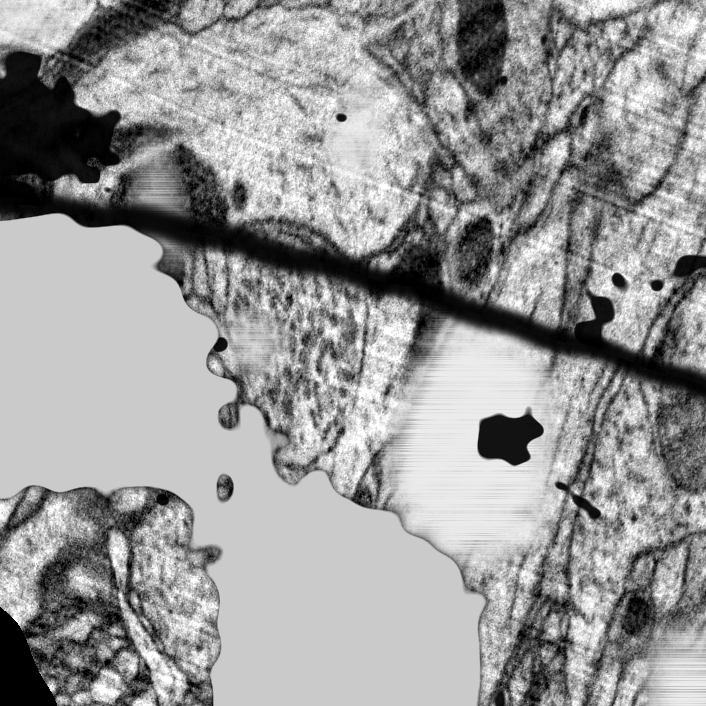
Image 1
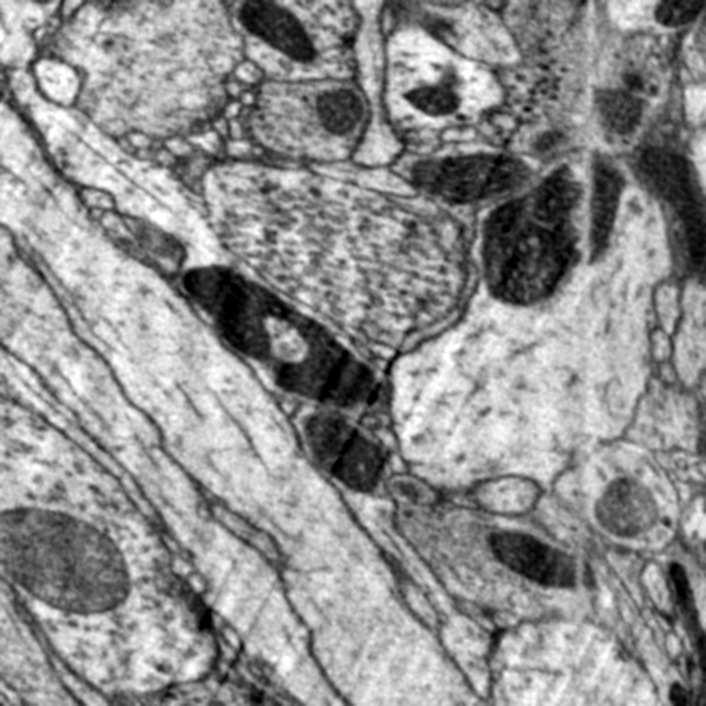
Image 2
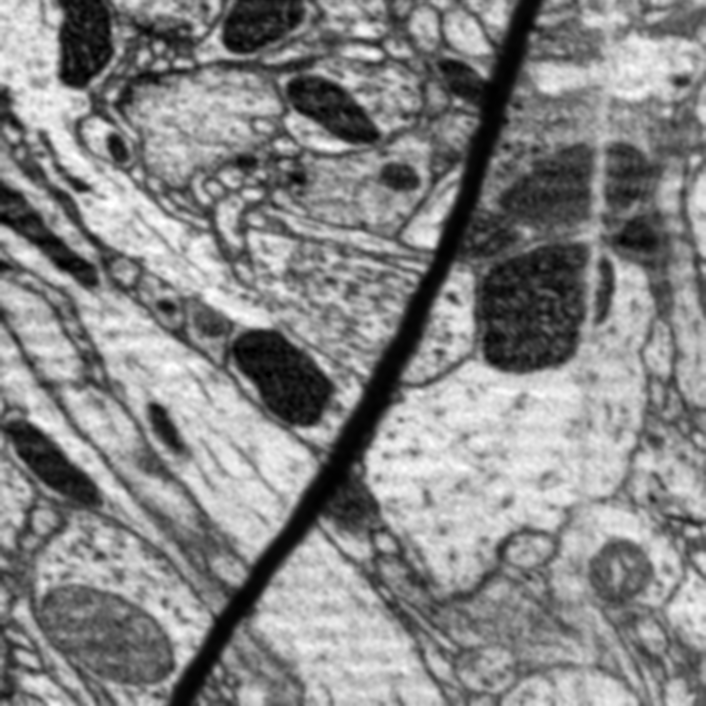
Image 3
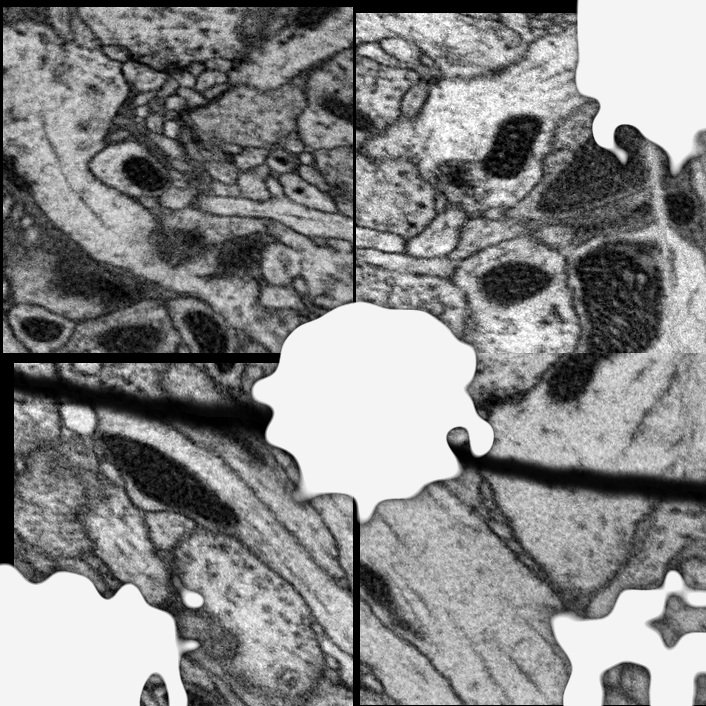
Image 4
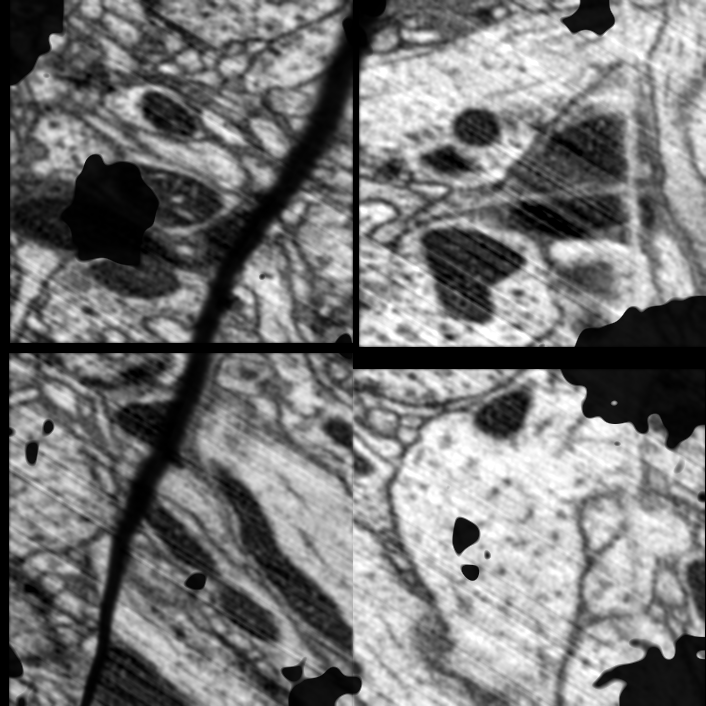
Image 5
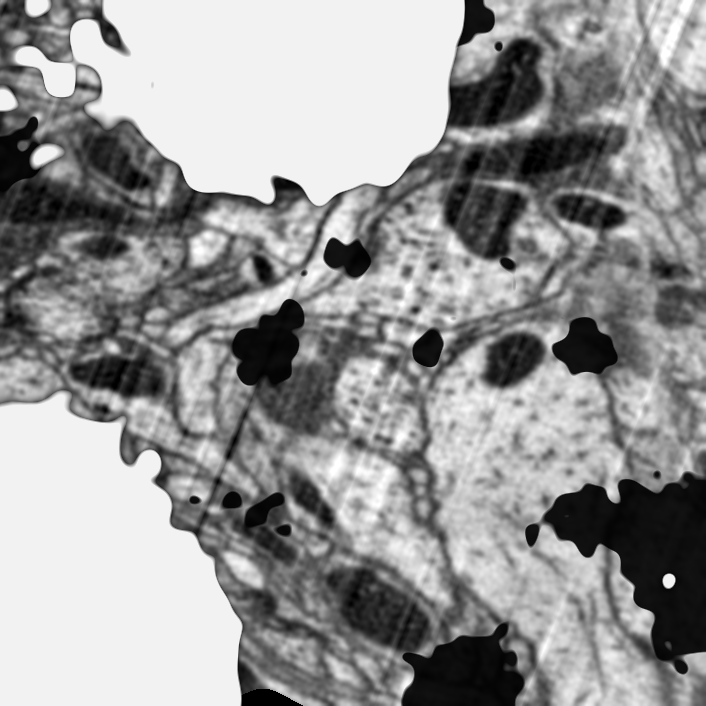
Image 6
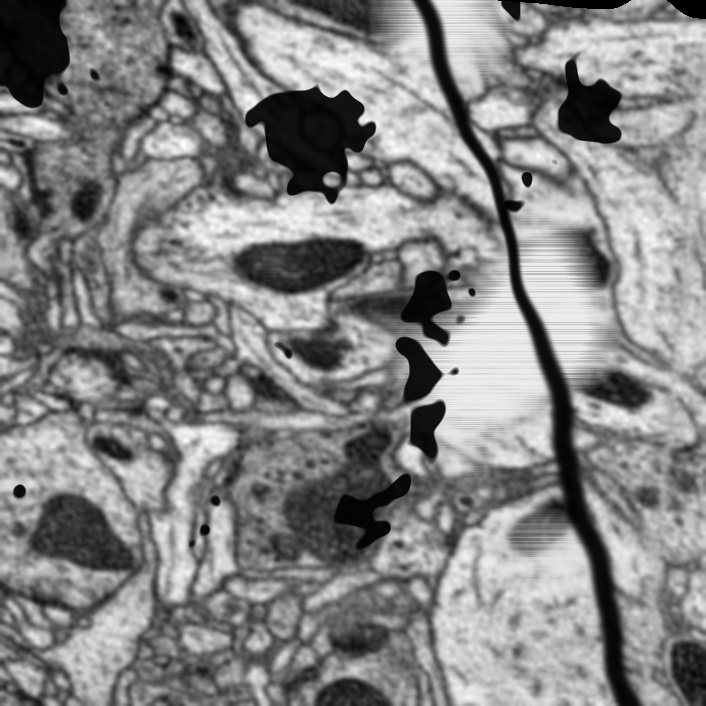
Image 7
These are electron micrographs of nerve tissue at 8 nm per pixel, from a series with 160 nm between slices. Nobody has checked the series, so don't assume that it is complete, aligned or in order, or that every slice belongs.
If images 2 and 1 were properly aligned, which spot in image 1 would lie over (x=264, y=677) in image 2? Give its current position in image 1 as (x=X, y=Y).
(x=705, y=228)

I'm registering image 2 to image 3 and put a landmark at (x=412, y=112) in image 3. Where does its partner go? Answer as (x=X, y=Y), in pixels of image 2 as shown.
(x=354, y=32)

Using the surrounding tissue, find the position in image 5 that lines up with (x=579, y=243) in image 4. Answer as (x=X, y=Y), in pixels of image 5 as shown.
(x=546, y=228)

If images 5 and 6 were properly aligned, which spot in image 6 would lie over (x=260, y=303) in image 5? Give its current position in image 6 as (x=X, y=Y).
(x=280, y=270)

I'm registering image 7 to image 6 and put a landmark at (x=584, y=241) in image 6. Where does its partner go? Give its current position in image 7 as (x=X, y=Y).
(x=608, y=418)

